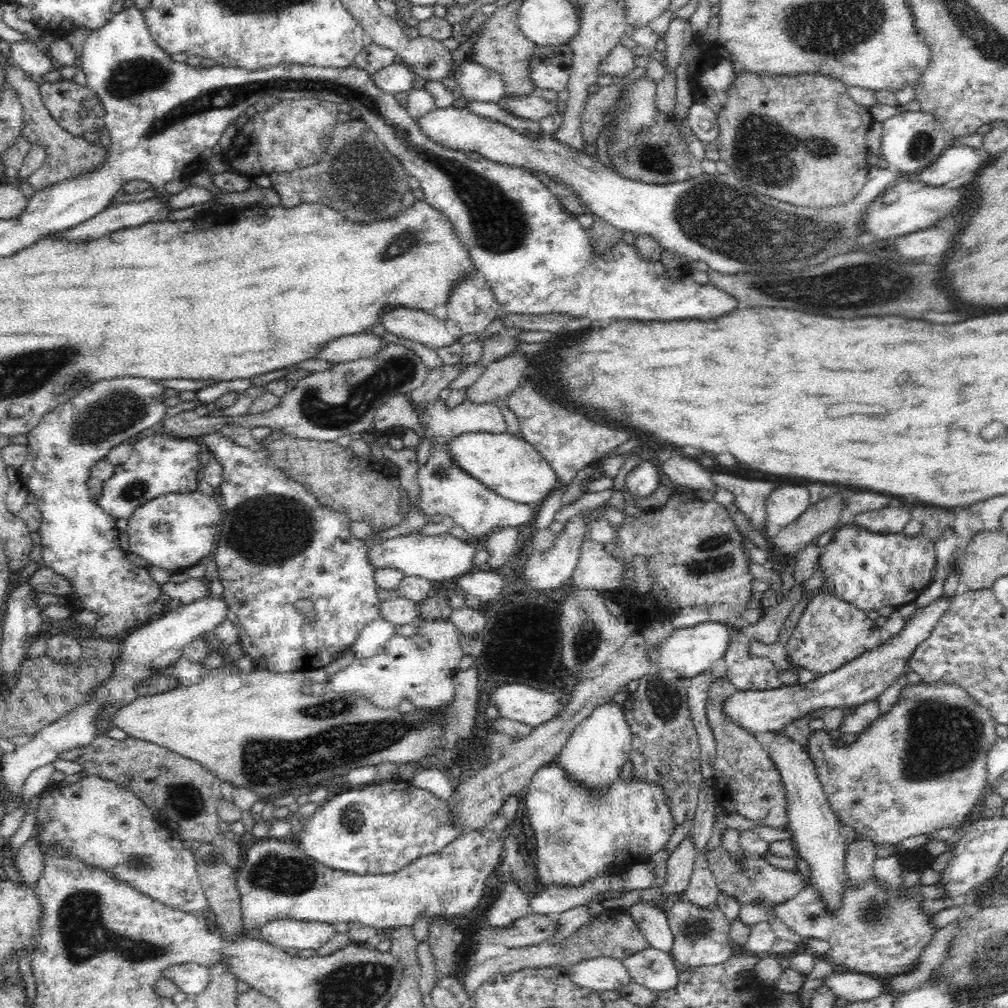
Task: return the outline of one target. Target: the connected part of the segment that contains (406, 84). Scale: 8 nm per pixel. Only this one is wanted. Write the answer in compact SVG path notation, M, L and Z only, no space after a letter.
M398 62L378 69L373 75L374 84L388 94L408 92L412 89L412 81L417 74L412 72L412 66Z

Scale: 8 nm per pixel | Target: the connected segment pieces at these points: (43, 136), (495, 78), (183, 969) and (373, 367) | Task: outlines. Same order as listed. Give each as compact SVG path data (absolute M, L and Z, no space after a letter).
M2 44L1 48L1 62L4 66L5 78L16 89L24 109L24 126L21 134L29 141L30 145L38 145L42 148L46 146L47 154L44 165L37 172L34 172L26 182L30 183L35 191L40 191L58 182L96 171L109 158L107 149L101 144L90 144L90 142L86 142L84 137L74 136L60 128L44 106L39 93L39 84L28 79L28 72L11 62L11 58L7 54L7 45Z
M470 58L456 68L454 76L457 88L460 88L468 101L498 103L505 96L501 74L476 64Z
M200 963L170 965L163 970L161 978L169 978L178 991L187 995L200 994L210 982L209 968Z
M387 341L377 355L336 363L324 371L316 371L298 379L295 385L281 396L280 404L272 410L258 414L219 417L211 417L209 414L200 416L193 410L181 411L163 420L162 434L193 438L218 432L222 424L240 424L248 430L270 428L298 439L336 442L340 436L369 432L376 408L380 408L380 405L392 396L408 394L422 386L428 371L414 350Z

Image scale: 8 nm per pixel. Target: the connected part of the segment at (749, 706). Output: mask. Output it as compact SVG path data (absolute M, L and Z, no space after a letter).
M939 597L932 604L916 609L914 615L906 620L906 625L892 638L884 638L878 648L864 652L852 662L840 666L834 672L820 675L807 684L782 686L773 690L737 691L726 703L721 705L728 718L739 724L744 730L756 735L759 732L778 732L784 730L790 722L804 716L823 713L825 710L852 710L864 703L877 701L883 692L892 686L900 674L907 671L907 665L913 653L938 625L940 617L950 608L952 597Z

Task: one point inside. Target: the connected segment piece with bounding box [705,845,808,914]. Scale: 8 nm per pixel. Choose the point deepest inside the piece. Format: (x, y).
(752, 880)

